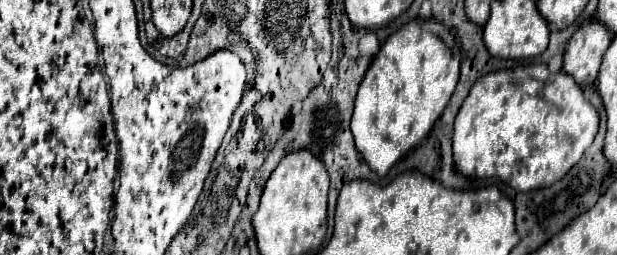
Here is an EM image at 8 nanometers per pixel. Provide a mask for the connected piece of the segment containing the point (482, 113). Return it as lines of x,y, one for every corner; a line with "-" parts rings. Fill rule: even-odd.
534,64
534,66
516,66
512,70
498,70
498,72
490,72
482,78
478,78
474,82
474,86
470,88
458,116
454,122
454,162
460,174
470,176
470,178
500,178
504,184
512,186
514,190
522,190
522,192
530,192
530,190
538,190
542,186
550,186
558,180
564,178
564,174
578,164
578,160
582,158
582,154
586,152
586,148
592,144
596,132
598,132
598,124
600,124
600,116
596,112
596,108
584,98
580,86
574,82
572,76
564,74
564,72
550,72
546,64

